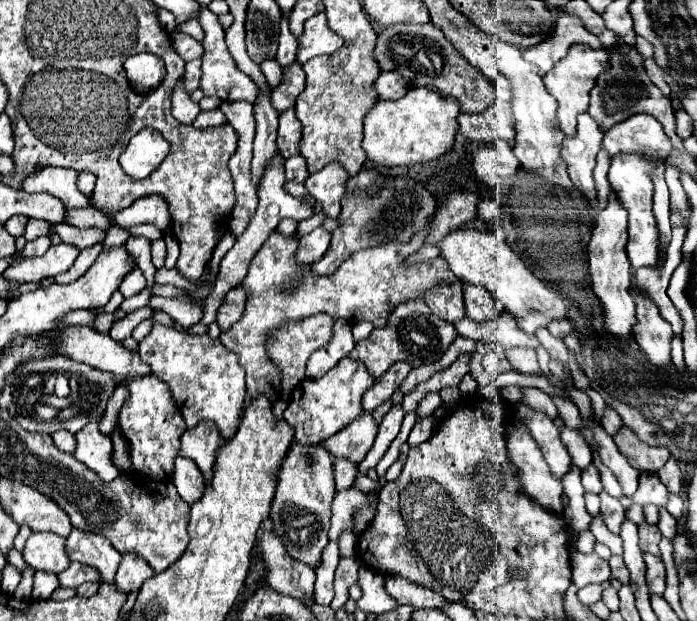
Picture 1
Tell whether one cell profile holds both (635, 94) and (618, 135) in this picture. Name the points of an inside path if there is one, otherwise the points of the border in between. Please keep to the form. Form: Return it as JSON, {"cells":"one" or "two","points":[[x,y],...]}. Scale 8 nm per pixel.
{"cells":"two","points":[[604,131],[615,124],[621,123],[623,120],[629,119],[629,116],[645,113],[654,116],[663,125],[665,132],[671,138]]}

